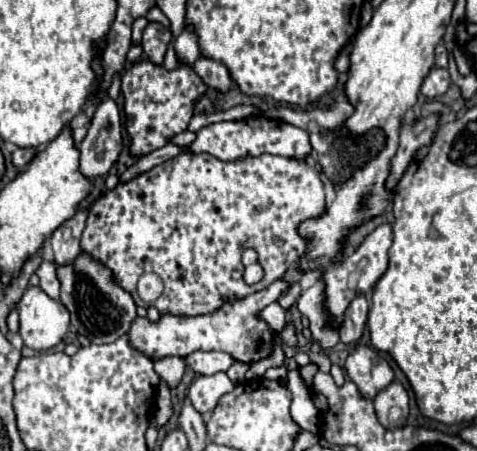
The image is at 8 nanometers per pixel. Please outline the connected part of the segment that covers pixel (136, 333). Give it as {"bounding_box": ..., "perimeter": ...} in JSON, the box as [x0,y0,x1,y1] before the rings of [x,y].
{"bounding_box":[128,278,290,362],"perimeter":[[[282,278],[272,282],[268,288],[248,294],[240,300],[226,300],[214,314],[202,314],[202,316],[174,316],[174,314],[162,314],[158,322],[150,322],[148,318],[136,318],[128,330],[128,342],[134,346],[134,350],[146,354],[152,360],[160,360],[166,356],[188,356],[196,350],[220,350],[230,354],[238,362],[258,362],[262,358],[268,358],[272,354],[274,346],[274,332],[270,326],[260,318],[260,312],[276,302],[290,284]]]}

